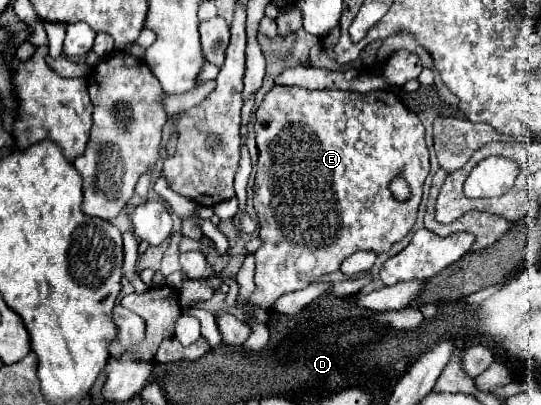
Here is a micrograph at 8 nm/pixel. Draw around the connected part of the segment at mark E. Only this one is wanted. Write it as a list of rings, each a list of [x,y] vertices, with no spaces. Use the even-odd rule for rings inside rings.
[[[286,87],[286,89],[270,89],[256,113],[256,143],[258,143],[258,171],[256,171],[256,185],[254,185],[254,209],[260,221],[260,241],[262,245],[256,249],[254,257],[256,257],[256,271],[254,271],[254,283],[256,283],[256,291],[250,295],[250,301],[262,309],[272,309],[274,301],[286,293],[298,291],[306,285],[310,285],[312,281],[316,281],[318,277],[338,271],[340,263],[350,257],[356,251],[372,251],[376,255],[390,251],[390,247],[398,241],[402,241],[408,231],[414,227],[416,223],[416,215],[418,215],[418,205],[422,199],[422,185],[424,179],[428,177],[430,171],[430,161],[428,161],[428,147],[424,141],[424,127],[418,119],[416,113],[408,111],[400,99],[390,93],[390,91],[368,91],[368,93],[354,93],[354,91],[340,91],[340,89],[320,89],[320,91],[308,91],[302,87]],[[402,173],[412,189],[412,195],[408,201],[396,201],[392,197],[392,193],[388,191],[388,183],[390,179]]]

